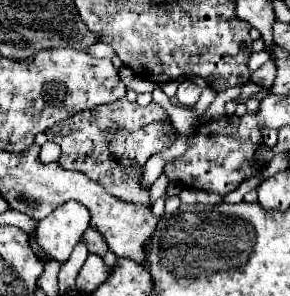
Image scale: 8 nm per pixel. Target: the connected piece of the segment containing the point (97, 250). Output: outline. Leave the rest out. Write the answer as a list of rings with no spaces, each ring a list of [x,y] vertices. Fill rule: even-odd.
[[[89,227],[86,232],[84,232],[81,240],[86,242],[89,253],[100,254],[100,256],[102,256],[104,264],[108,266],[108,274],[110,274],[110,272],[112,272],[112,268],[116,266],[116,260],[118,260],[118,258],[116,258],[116,256],[112,256],[112,252],[108,250],[102,234],[92,227]]]

